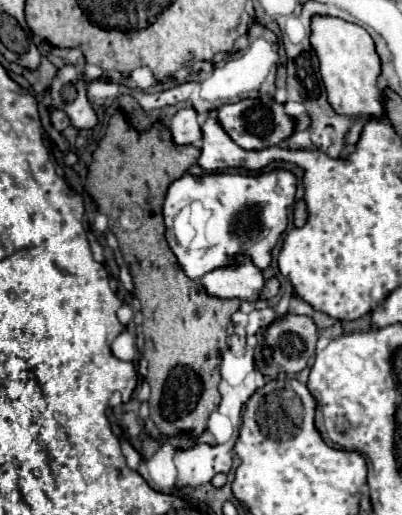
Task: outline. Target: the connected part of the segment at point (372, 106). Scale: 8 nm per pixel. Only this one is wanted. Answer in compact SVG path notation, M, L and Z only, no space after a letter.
M312 16L310 28L310 48L320 62L322 82L328 90L328 102L332 108L338 114L352 118L384 112L384 96L376 88L376 80L380 76L380 58L376 54L372 36L362 26L336 16Z

